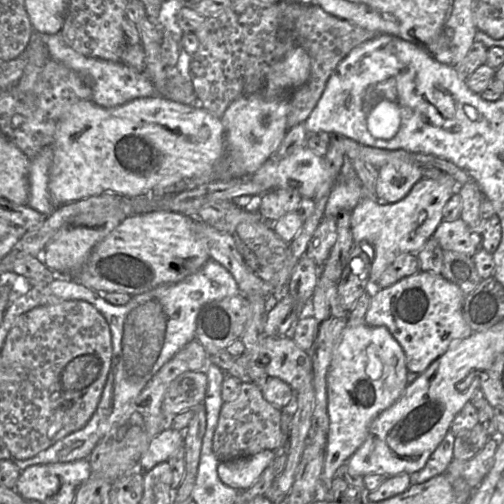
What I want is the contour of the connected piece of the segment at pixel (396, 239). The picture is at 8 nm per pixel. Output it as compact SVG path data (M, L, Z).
M442 172L442 176L437 179L420 179L403 199L395 203L382 203L373 195L364 193L351 211L350 225L354 243L367 241L374 246L375 257L369 275L372 290L397 256L402 253L417 253L433 236L443 220L444 206L457 192L457 188L455 180Z

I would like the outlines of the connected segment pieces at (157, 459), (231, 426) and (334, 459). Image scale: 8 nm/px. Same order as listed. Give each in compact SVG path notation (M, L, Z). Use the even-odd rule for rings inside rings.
M166 428L151 442L143 454L139 469L143 472L151 470L157 464L166 462L180 448L184 446L184 432L173 428Z
M252 382L240 384L237 397L224 402L213 436L213 451L219 461L249 457L264 450L286 451L288 435L281 430L282 410L268 403L262 389Z
M359 320L347 322L327 374L329 430L322 472L327 487L339 467L365 442L372 421L401 397L408 385L407 372L405 353L385 326L369 326Z

